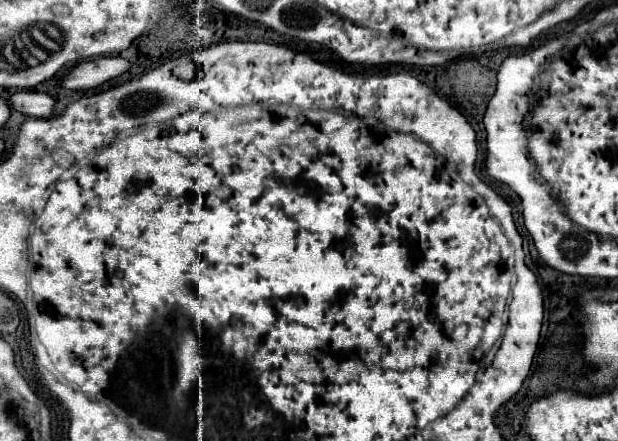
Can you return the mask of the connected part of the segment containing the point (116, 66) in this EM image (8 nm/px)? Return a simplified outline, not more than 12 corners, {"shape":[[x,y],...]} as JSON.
{"shape":[[121,57],[75,65],[61,81],[73,91],[95,89],[129,69]]}

